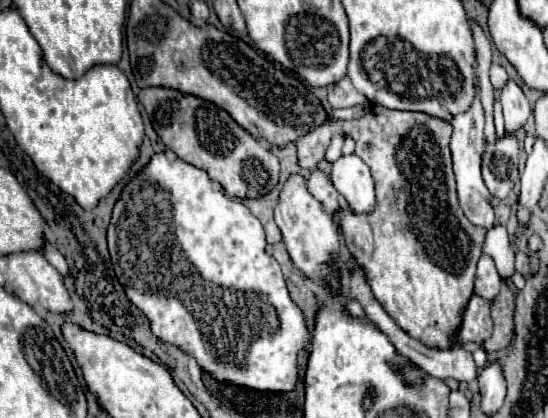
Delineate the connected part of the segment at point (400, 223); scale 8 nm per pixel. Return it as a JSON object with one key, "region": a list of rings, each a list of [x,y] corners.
{"region":[[[381,106],[381,112],[369,110],[359,120],[347,120],[347,132],[343,130],[343,134],[357,136],[357,156],[371,168],[379,206],[379,212],[363,216],[341,212],[339,224],[345,236],[345,248],[365,270],[375,298],[399,328],[429,348],[443,350],[457,346],[461,314],[473,296],[475,268],[487,230],[473,226],[459,208],[449,152],[451,124],[421,112],[399,112]]]}

